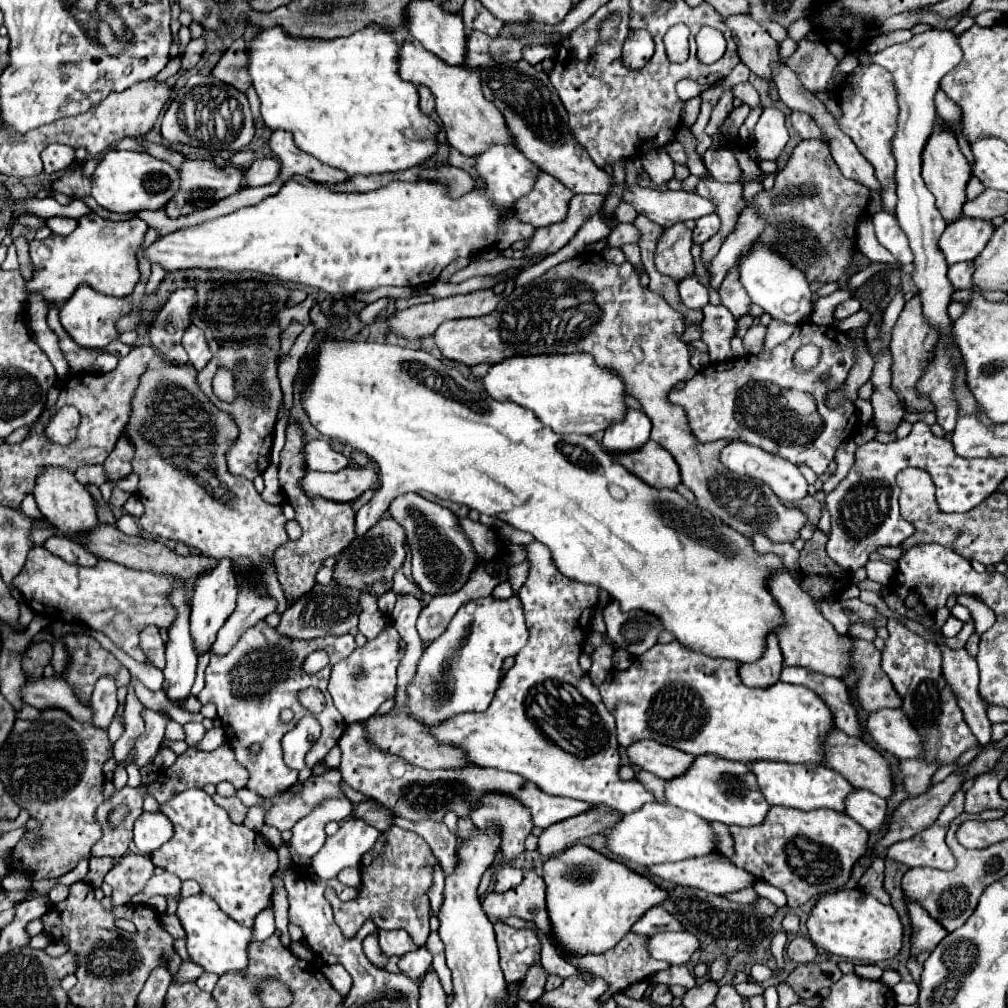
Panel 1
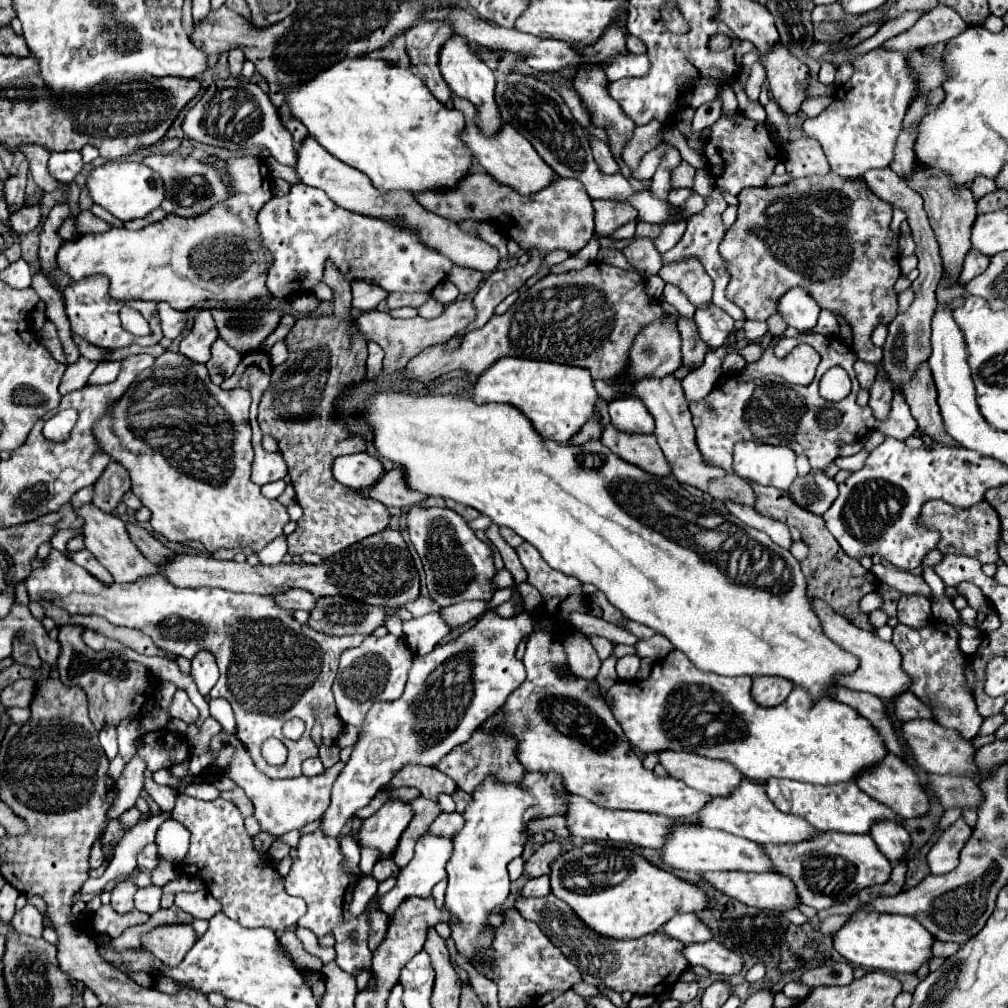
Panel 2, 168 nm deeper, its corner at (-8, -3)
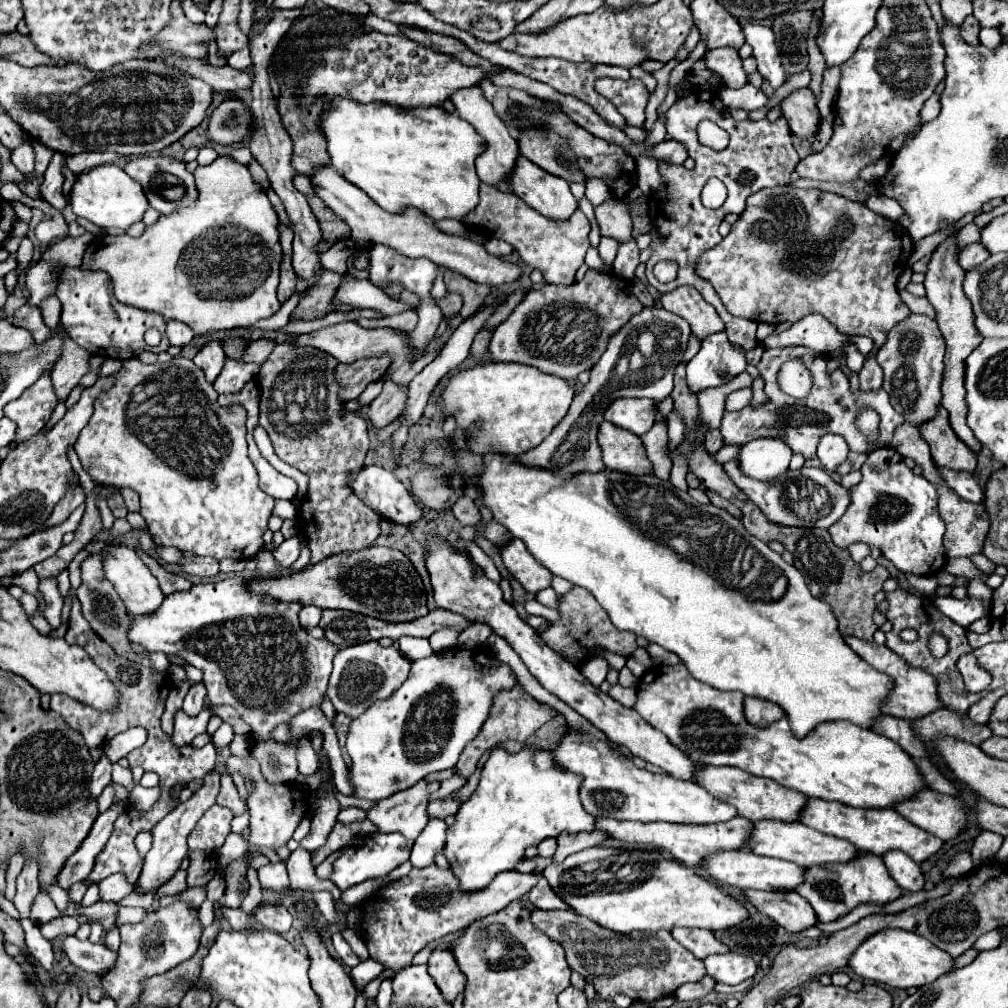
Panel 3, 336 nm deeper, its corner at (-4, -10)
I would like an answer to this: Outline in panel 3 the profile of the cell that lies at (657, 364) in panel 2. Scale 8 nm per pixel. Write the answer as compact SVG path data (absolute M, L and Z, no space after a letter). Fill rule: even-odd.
M644 307L638 315L632 317L608 343L606 353L600 357L596 367L590 371L590 381L584 385L584 391L576 395L576 399L570 405L568 417L532 451L526 451L518 459L524 465L532 467L548 467L554 469L560 475L572 475L576 471L592 469L602 471L602 449L598 443L598 427L602 423L602 413L608 409L608 405L614 399L620 397L648 397L654 401L662 401L672 393L672 377L674 367L682 361L686 351L686 341L690 335L688 323L664 309L656 307ZM640 331L652 331L656 337L656 351L648 359L648 363L642 363L640 369L632 369L630 357L636 353L636 337Z

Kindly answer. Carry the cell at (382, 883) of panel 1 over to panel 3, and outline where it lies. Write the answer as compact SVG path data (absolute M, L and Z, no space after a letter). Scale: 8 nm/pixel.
M434 949L428 961L428 973L436 981L446 1003L454 1003L454 999L464 991L466 977L458 969L456 959L448 949Z

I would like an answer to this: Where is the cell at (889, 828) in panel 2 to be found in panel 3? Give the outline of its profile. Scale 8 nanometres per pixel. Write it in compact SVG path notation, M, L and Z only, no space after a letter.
M892 849L892 851L882 855L882 861L886 863L886 869L888 869L890 877L902 889L908 889L908 891L920 891L922 889L922 885L924 885L922 871L920 871L918 863L908 859L908 855L904 851Z

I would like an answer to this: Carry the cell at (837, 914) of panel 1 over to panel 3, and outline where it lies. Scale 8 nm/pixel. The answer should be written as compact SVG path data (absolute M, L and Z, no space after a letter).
M882 929L870 935L848 959L848 967L864 979L894 987L894 989L908 989L908 987L922 987L932 983L942 973L952 969L952 957L946 951L940 951L928 939L914 935L906 929Z

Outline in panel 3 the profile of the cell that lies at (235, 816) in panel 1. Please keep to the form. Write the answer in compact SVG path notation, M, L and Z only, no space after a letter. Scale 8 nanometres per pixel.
M222 775L222 787L220 787L220 793L218 793L218 805L222 807L228 807L234 815L242 815L246 811L246 803L240 799L238 795L238 789L236 785L232 783L232 777L230 775Z

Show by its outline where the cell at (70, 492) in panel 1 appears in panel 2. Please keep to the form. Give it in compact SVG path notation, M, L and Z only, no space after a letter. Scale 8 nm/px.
M86 504L84 508L76 510L76 514L84 518L84 526L80 532L84 536L86 548L114 576L114 582L136 582L144 576L154 576L158 572L158 566L152 564L150 560L146 560L142 556L142 552L136 548L136 544L132 544L132 540L126 532L126 524L120 518L98 510L94 504Z

